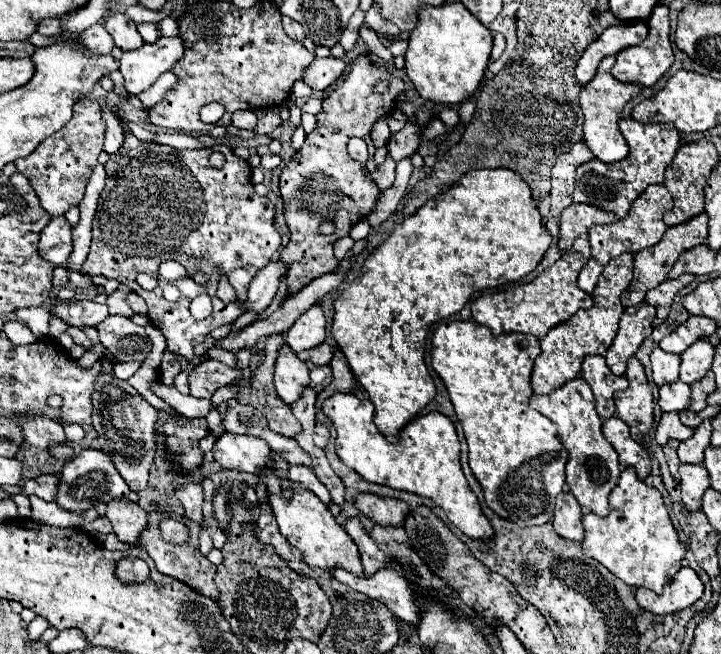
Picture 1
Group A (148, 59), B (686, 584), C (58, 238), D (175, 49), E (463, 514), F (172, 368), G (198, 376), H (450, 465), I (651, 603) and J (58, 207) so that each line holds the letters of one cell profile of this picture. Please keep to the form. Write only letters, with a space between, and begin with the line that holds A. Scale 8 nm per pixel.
A D
B I
C
E H
F
G
J

